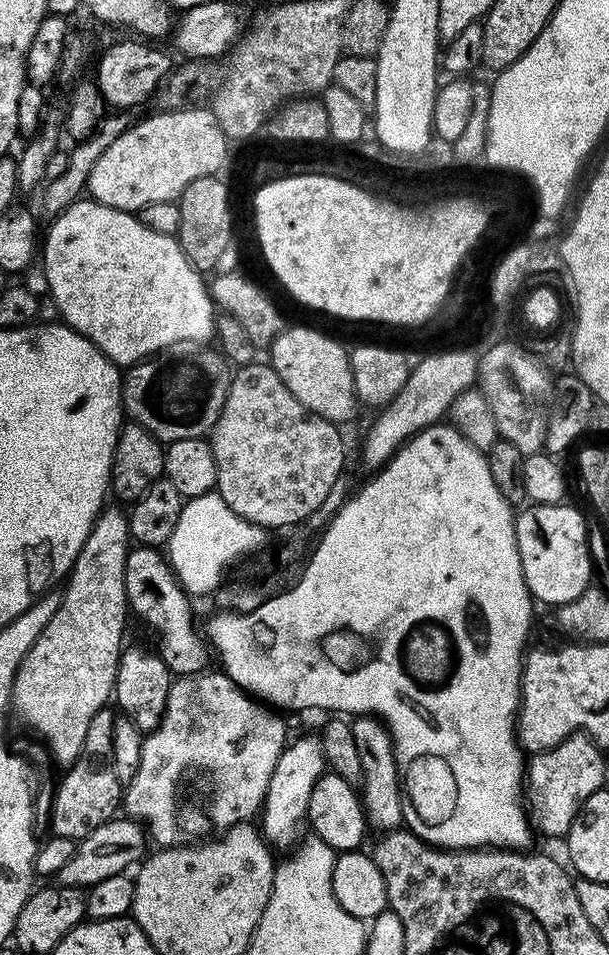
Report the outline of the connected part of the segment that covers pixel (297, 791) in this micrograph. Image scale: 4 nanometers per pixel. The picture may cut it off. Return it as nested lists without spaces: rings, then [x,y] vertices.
[[[304,736],[293,744],[291,741],[285,747],[283,754],[278,758],[278,766],[270,778],[268,793],[265,794],[262,805],[262,817],[264,816],[262,835],[269,845],[288,843],[291,845],[297,839],[296,831],[299,830],[300,824],[302,828],[308,815],[310,790],[314,788],[314,782],[325,768],[322,744],[317,737],[315,740],[312,736]]]

